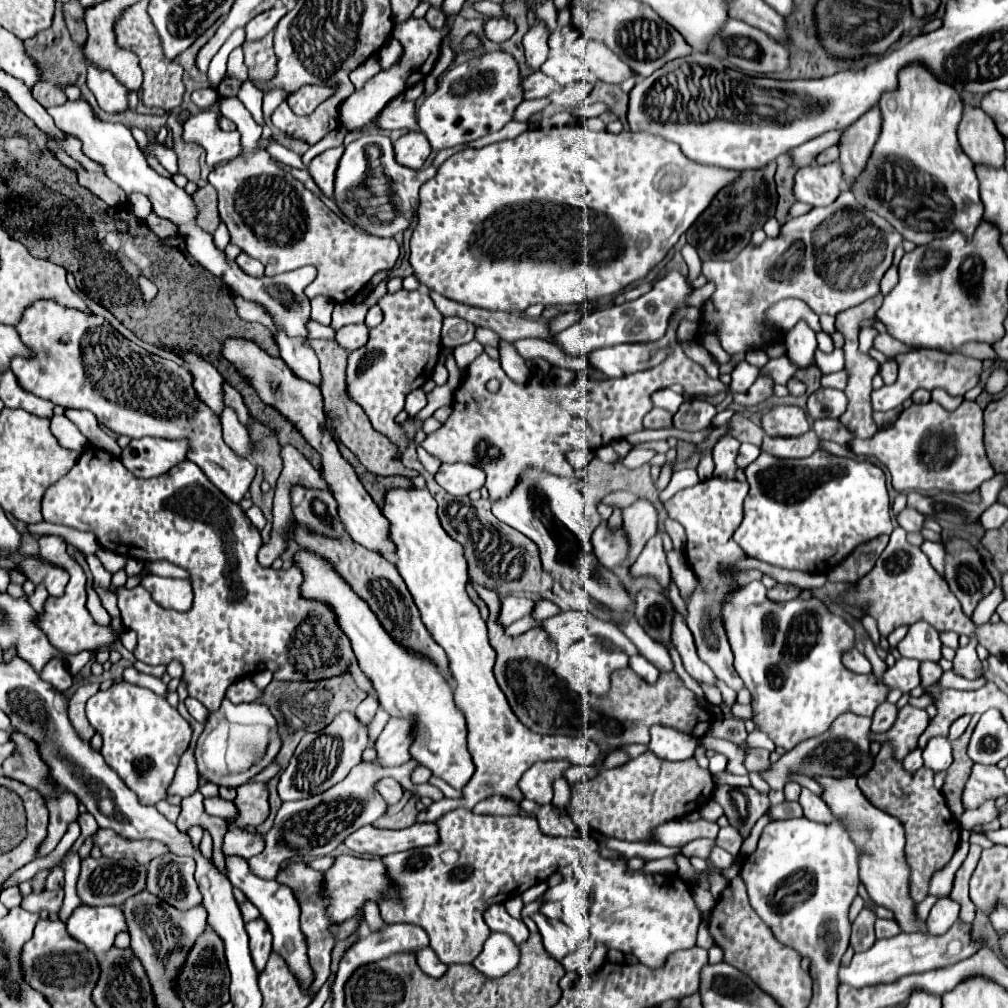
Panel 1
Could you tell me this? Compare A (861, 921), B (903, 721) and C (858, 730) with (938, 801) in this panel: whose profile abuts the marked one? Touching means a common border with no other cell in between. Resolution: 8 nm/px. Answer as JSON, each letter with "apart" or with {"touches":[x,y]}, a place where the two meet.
{"A":"apart","B":{"touches":[891,753]},"C":{"touches":[868,769]}}

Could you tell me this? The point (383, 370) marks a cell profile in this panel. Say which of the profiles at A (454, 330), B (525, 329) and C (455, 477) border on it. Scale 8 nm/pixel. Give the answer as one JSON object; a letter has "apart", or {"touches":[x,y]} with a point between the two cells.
{"A":{"touches":[440,332]},"B":{"touches":[434,304]},"C":"apart"}

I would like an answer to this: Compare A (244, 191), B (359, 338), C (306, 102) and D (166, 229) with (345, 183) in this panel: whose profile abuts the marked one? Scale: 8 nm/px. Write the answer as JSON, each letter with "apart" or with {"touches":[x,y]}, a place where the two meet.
{"A":{"touches":[371,234]},"B":"apart","C":"apart","D":"apart"}

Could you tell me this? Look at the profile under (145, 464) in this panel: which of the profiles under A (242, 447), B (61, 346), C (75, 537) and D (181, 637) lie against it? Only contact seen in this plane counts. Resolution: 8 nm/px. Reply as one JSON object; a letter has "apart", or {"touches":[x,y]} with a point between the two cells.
{"A":"apart","B":{"touches":[167,439]},"C":"apart","D":{"touches":[150,477]}}

